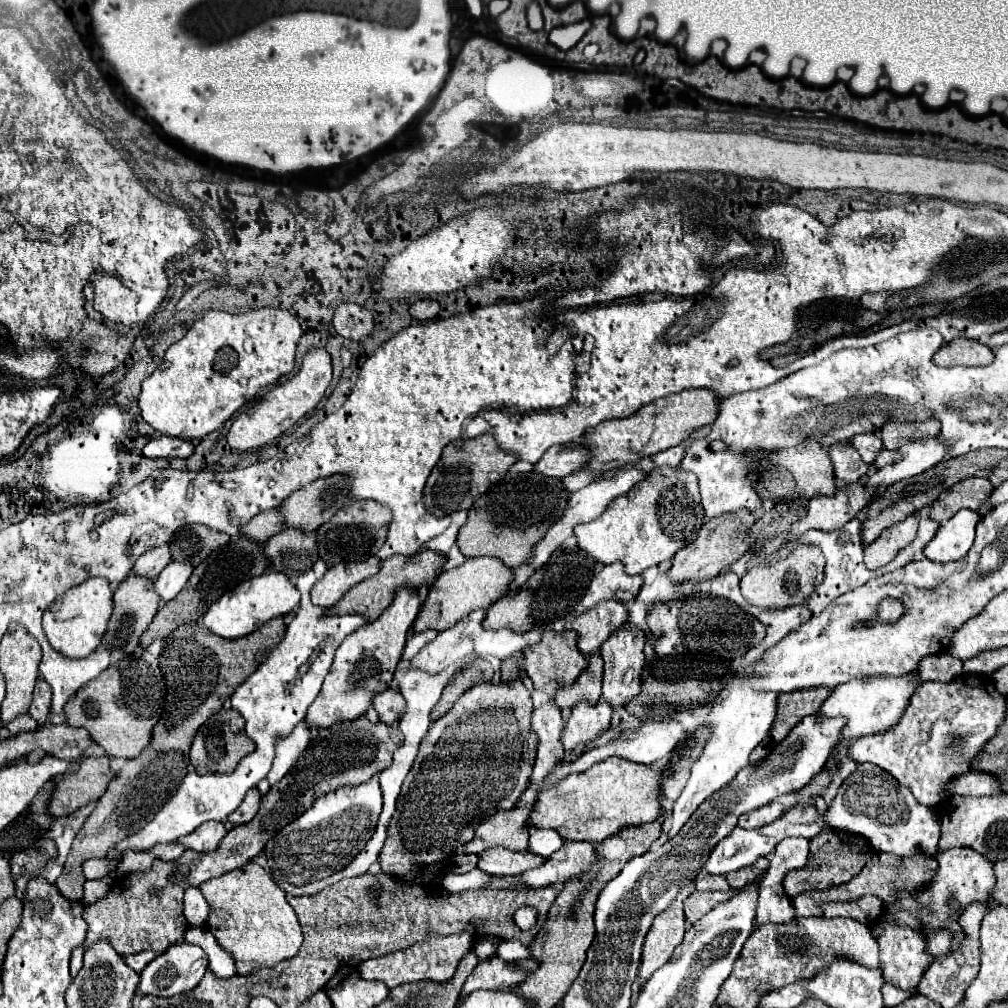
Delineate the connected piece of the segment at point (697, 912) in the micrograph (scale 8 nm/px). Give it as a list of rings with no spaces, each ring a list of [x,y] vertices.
[[[696,890],[684,900],[684,918],[690,924],[694,924],[698,922],[698,918],[708,914],[716,904],[728,902],[732,894],[738,894],[738,890],[726,890],[726,892],[698,892]]]

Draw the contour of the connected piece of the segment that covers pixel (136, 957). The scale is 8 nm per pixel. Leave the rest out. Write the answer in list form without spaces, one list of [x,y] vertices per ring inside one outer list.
[[[148,950],[148,952],[138,952],[138,954],[132,954],[132,956],[126,956],[124,962],[126,962],[136,974],[140,974],[140,970],[142,970],[154,956],[158,956],[158,954],[152,952],[152,950]]]

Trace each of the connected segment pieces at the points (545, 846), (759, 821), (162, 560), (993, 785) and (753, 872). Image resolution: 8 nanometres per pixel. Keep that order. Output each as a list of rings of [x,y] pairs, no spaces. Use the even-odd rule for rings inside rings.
[[[530,830],[528,836],[528,852],[542,856],[544,860],[550,858],[550,854],[554,854],[560,846],[564,844],[564,840],[558,836],[558,832],[554,830]]]
[[[774,800],[774,802],[762,806],[762,808],[754,810],[754,812],[742,814],[738,826],[740,826],[740,828],[762,828],[762,826],[774,822],[776,818],[780,818],[782,812],[784,812],[784,806],[782,806],[780,802]]]
[[[168,544],[156,546],[156,548],[150,548],[148,552],[144,552],[144,554],[134,562],[132,572],[138,574],[138,576],[146,576],[146,578],[158,578],[158,574],[168,566],[168,562],[172,562]]]
[[[970,772],[950,782],[950,796],[994,796],[994,794],[1000,794],[1000,788],[998,780],[990,778],[990,774]]]
[[[762,858],[762,860],[756,862],[754,866],[742,868],[742,870],[738,870],[738,872],[730,872],[730,874],[726,876],[726,880],[728,880],[730,888],[742,888],[742,886],[746,886],[746,882],[750,882],[750,880],[754,882],[754,878],[764,876],[766,870],[768,870],[768,860]]]

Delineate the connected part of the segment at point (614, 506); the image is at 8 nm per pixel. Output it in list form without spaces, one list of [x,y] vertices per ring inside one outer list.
[[[654,468],[646,482],[638,482],[630,494],[616,498],[594,522],[578,524],[574,534],[578,546],[598,562],[622,560],[626,574],[642,574],[650,566],[668,560],[686,544],[694,542],[704,520],[698,480],[692,472],[678,468]]]

